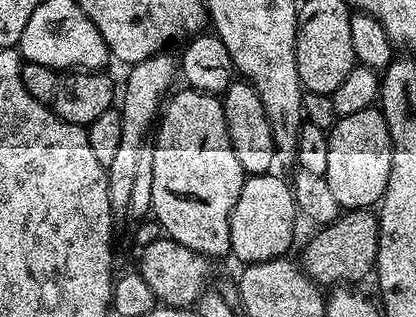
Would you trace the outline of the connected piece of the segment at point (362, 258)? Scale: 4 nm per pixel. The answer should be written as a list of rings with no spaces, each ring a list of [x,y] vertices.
[[[362,208],[345,211],[335,223],[327,224],[317,232],[320,233],[301,250],[298,259],[299,267],[313,284],[336,286],[341,282],[350,282],[352,278],[360,280],[375,269],[380,226],[371,211]]]

